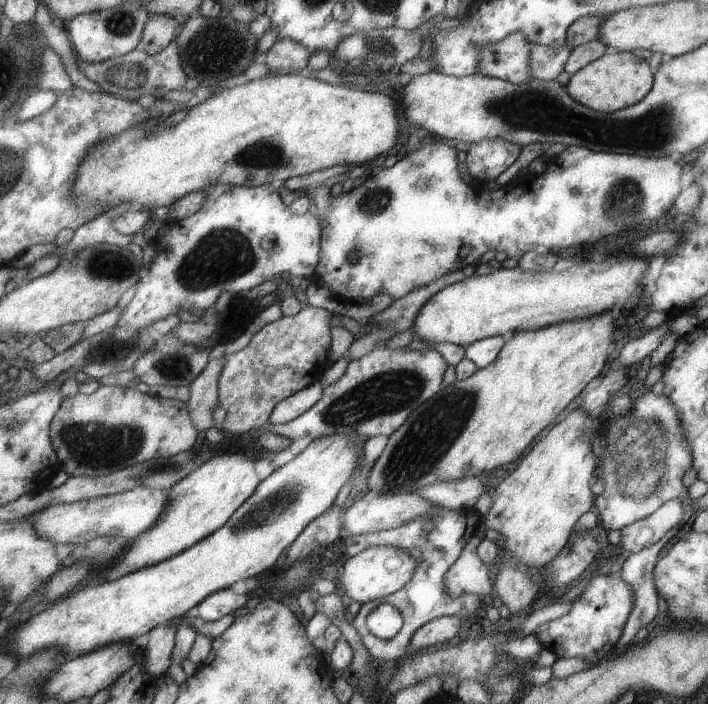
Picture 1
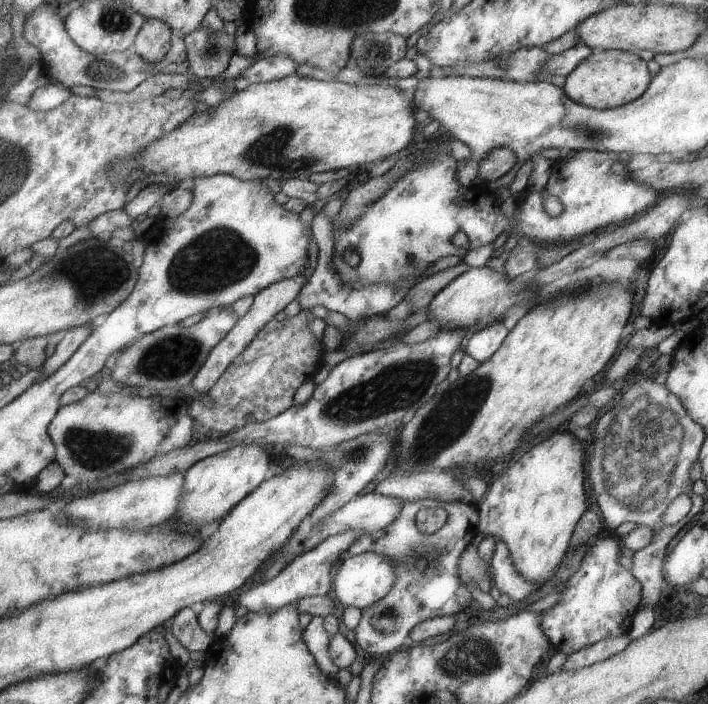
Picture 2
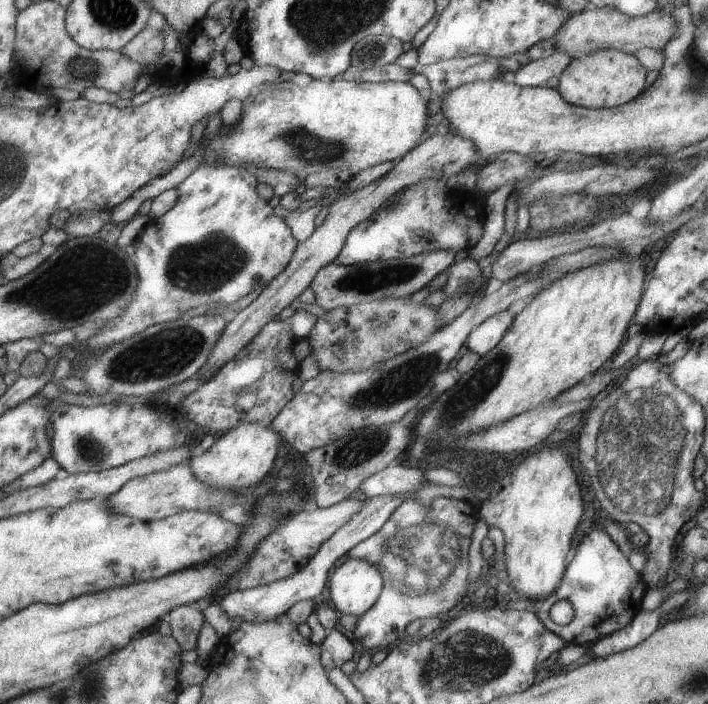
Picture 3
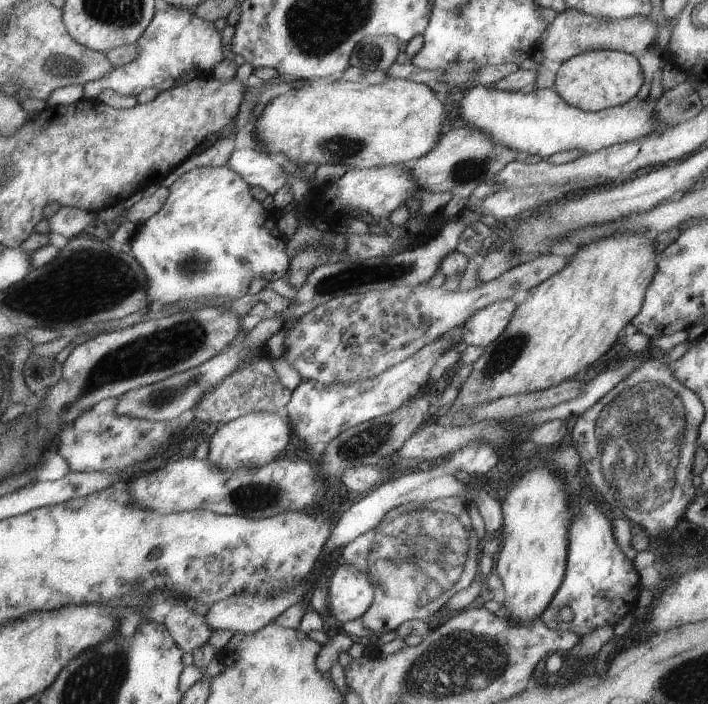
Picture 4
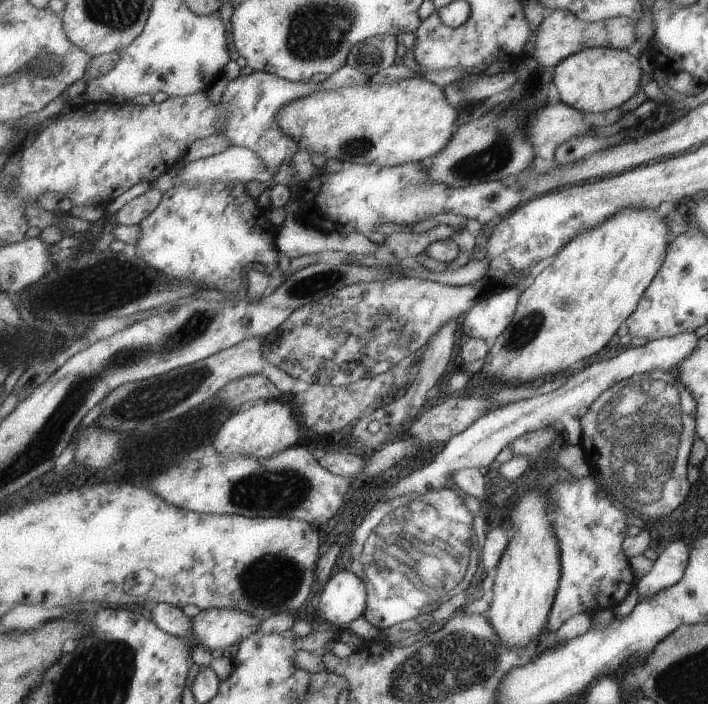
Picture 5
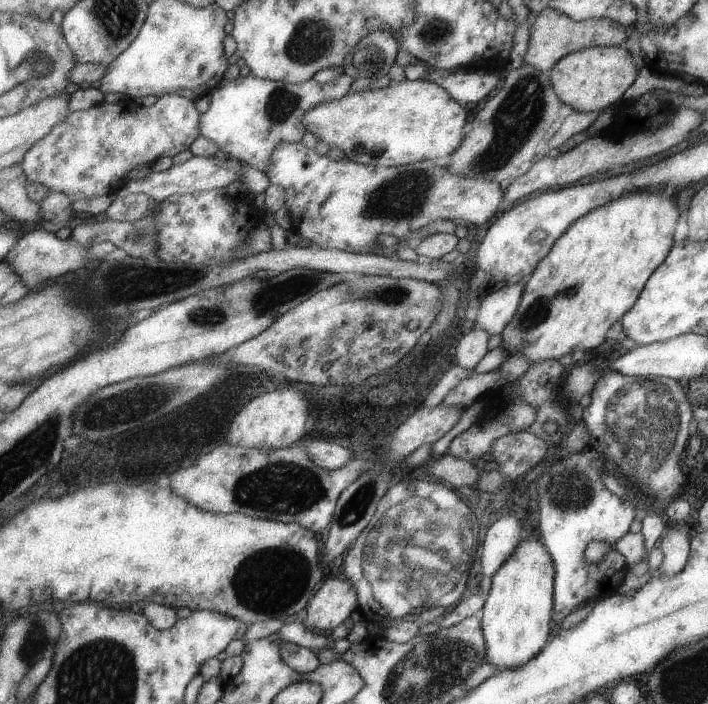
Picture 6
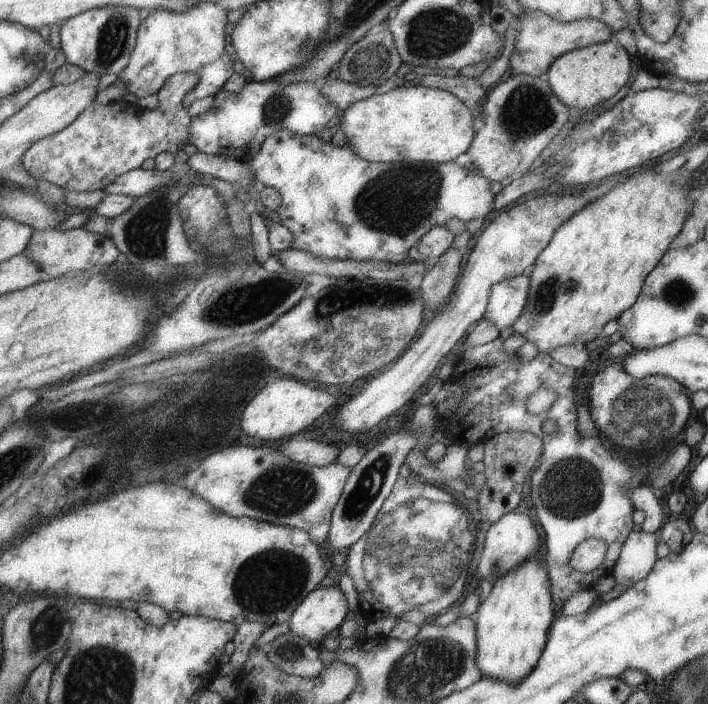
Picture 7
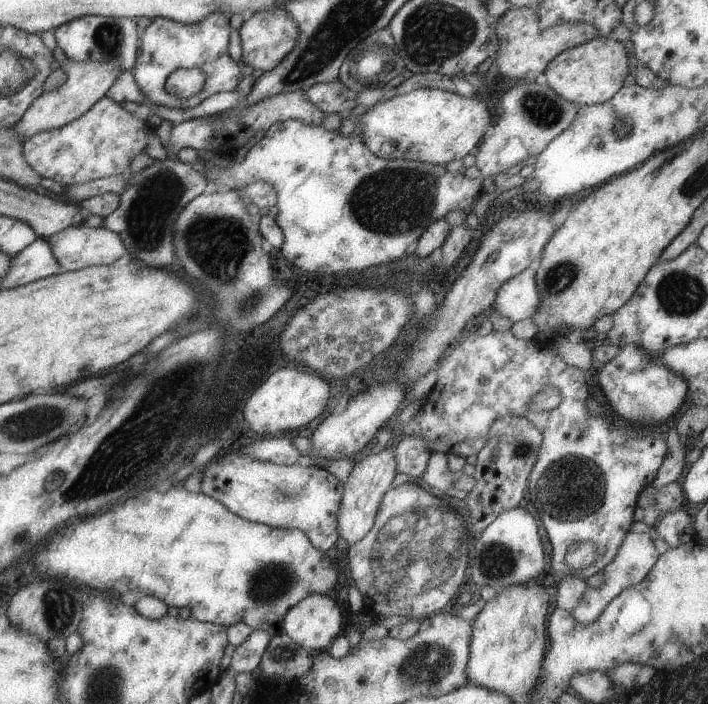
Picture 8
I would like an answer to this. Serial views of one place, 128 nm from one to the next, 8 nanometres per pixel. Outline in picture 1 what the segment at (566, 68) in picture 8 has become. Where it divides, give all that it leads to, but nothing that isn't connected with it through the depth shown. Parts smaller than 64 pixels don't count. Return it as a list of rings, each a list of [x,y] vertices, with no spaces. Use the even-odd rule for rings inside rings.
[[[609,51],[569,76],[568,94],[578,104],[601,113],[614,112],[637,103],[652,86],[648,62],[631,51]]]

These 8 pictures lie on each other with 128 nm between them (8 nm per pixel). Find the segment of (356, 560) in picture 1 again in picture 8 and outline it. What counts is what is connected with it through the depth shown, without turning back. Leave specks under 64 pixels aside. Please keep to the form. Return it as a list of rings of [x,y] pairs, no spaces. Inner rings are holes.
[[[309,594],[289,608],[281,621],[282,632],[311,654],[329,651],[341,627],[339,606],[327,594]]]

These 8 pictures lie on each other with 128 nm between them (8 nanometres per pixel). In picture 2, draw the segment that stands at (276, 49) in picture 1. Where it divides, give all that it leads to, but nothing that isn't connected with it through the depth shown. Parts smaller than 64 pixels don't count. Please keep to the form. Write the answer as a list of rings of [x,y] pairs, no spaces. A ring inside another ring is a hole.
[[[284,55],[271,56],[265,59],[257,58],[249,68],[235,78],[235,89],[241,91],[254,83],[267,83],[271,80],[294,75],[298,66]]]

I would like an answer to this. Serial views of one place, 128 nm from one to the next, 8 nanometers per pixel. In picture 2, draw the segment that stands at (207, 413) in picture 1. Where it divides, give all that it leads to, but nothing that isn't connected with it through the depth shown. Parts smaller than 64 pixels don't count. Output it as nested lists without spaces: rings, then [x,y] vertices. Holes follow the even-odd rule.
[[[302,272],[293,277],[282,279],[281,281],[269,284],[253,298],[253,304],[242,318],[238,318],[235,325],[222,337],[222,340],[213,346],[208,353],[207,359],[200,366],[195,377],[191,380],[191,386],[195,391],[206,394],[206,391],[219,379],[225,368],[249,345],[255,338],[257,332],[272,320],[274,316],[293,301],[306,284]]]

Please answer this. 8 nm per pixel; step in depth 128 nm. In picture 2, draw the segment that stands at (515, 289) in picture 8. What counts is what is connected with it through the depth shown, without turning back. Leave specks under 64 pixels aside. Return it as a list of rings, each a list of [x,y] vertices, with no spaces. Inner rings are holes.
[[[494,321],[479,328],[462,343],[468,356],[481,363],[488,360],[501,346],[508,331],[501,321]]]

